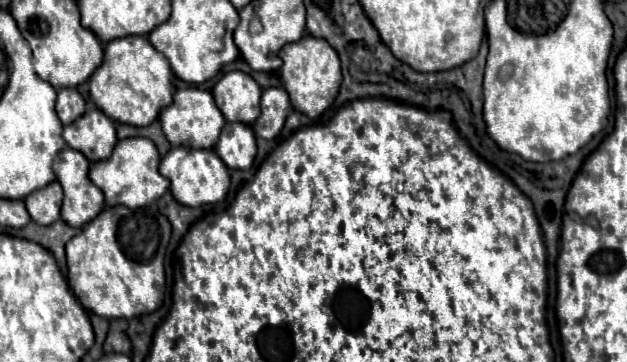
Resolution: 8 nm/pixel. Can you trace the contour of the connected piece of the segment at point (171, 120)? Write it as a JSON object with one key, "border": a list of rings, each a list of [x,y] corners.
{"border":[[[190,86],[190,88],[182,88],[174,92],[172,104],[160,112],[160,124],[162,124],[164,136],[168,138],[172,146],[184,144],[190,148],[214,148],[220,136],[220,130],[224,126],[224,116],[216,108],[214,98],[208,90]]]}

